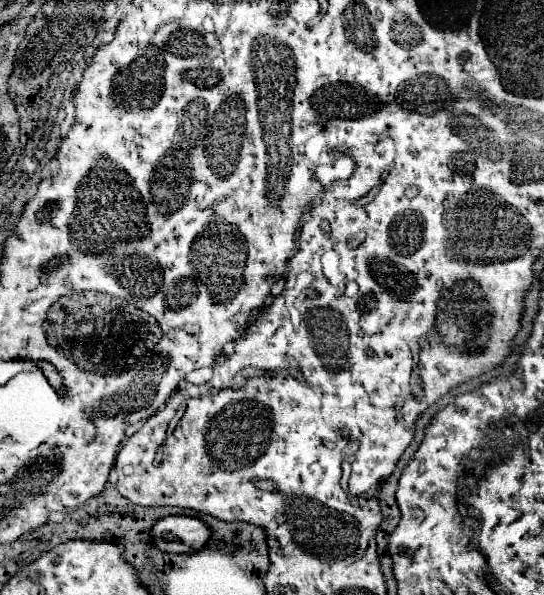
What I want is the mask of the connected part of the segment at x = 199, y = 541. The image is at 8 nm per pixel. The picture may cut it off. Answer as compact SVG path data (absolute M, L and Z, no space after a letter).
M166 516L152 528L152 540L164 552L198 552L210 536L210 526L194 516Z

